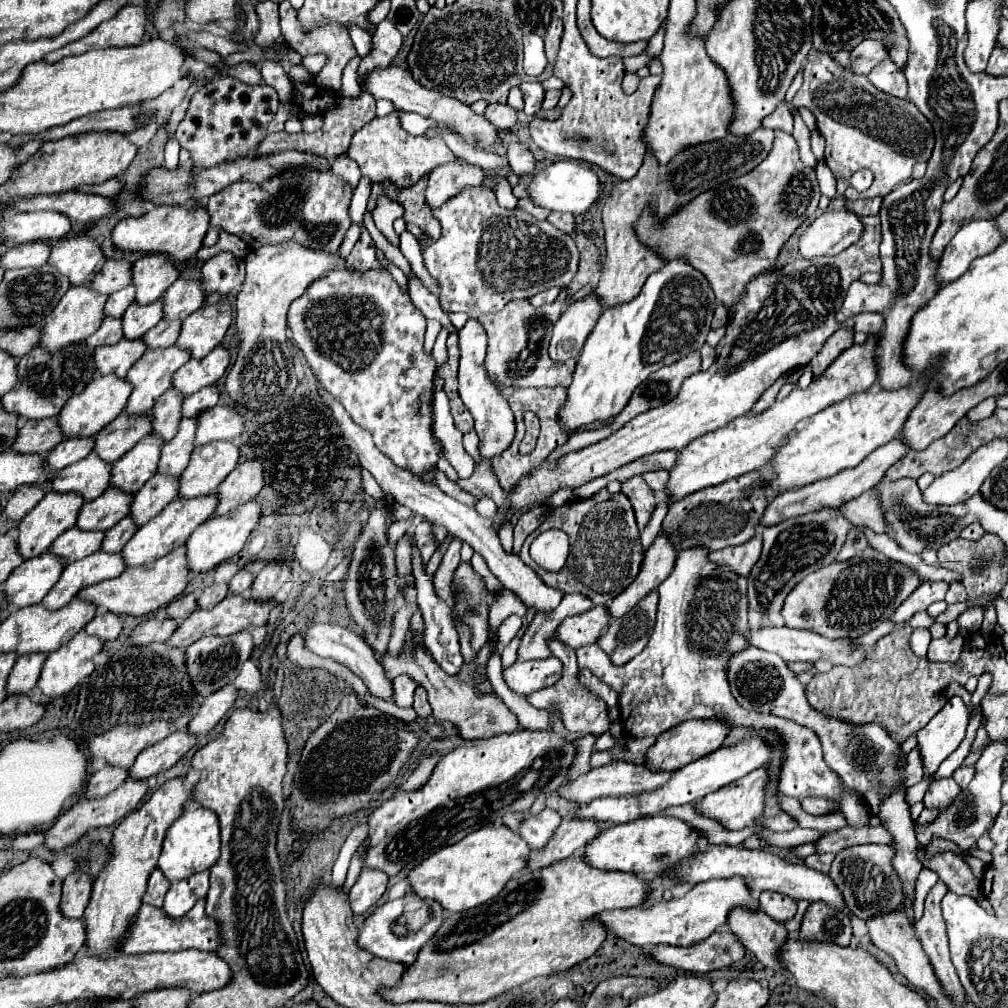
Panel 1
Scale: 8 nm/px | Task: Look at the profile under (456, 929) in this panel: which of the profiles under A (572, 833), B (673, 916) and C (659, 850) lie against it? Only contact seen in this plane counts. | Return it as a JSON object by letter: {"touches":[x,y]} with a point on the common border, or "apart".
{"A":{"touches":[553,863]},"B":{"touches":[608,910]},"C":{"touches":[608,870]}}

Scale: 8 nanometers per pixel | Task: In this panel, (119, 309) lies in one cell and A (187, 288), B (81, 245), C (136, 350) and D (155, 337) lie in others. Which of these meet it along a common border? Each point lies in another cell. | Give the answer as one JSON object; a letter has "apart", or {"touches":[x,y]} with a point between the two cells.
{"A":"apart","B":"apart","C":"apart","D":"apart"}

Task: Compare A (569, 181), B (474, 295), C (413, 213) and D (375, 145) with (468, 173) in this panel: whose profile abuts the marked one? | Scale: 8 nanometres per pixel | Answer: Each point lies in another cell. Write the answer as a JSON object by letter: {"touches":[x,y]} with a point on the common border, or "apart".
{"A":"apart","B":{"touches":[456,195]},"C":{"touches":[424,194]},"D":{"touches":[442,164]}}

